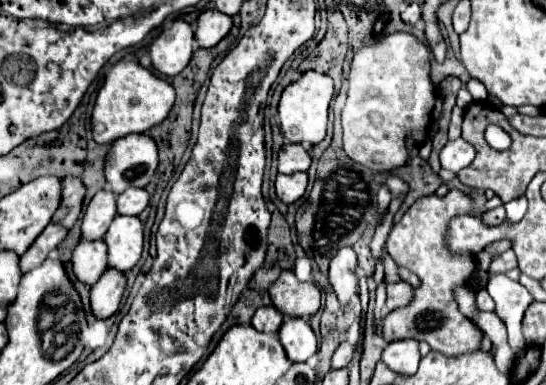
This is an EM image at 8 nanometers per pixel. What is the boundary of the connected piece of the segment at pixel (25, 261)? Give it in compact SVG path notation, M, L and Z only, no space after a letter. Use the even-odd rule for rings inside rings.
M50 222L42 234L34 240L34 244L22 254L20 258L20 268L22 272L28 272L30 268L34 268L36 264L40 264L68 234L68 228L62 228L62 224L54 224Z

